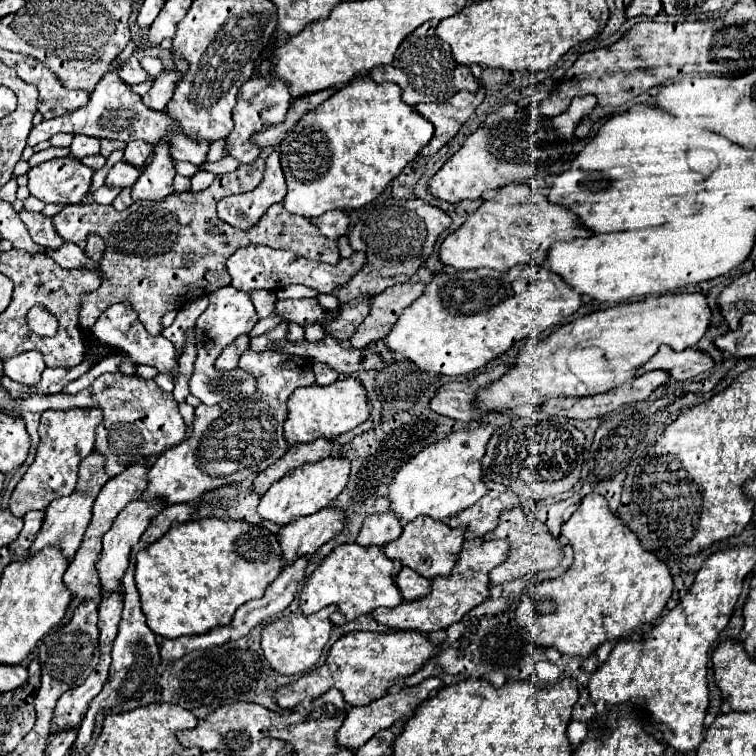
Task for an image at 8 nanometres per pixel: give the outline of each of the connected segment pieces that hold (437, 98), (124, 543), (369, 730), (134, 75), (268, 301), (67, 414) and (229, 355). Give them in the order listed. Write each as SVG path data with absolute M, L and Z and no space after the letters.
M431 22L421 24L413 30L399 46L395 60L387 66L375 66L371 70L375 82L395 82L403 88L403 100L411 106L419 102L445 102L459 90L477 90L479 82L473 78L471 70L463 64L457 64L451 56L449 44L445 44L437 34Z
M141 498L139 500L133 500L131 504L127 504L127 508L115 518L111 530L105 534L103 538L103 550L99 554L99 560L97 560L97 570L99 570L99 578L101 578L101 596L107 598L109 594L123 594L123 576L125 576L125 570L129 568L129 558L131 558L131 550L133 546L139 542L141 534L147 530L149 526L149 520L159 514L163 510L163 504L161 502L155 502L155 504L149 504L149 502L143 502Z
M427 678L427 680L423 680L421 684L417 684L417 686L413 686L413 688L405 688L403 692L399 692L399 694L385 694L383 698L379 698L379 700L373 700L371 704L367 704L367 706L361 706L361 708L351 708L349 710L349 714L347 714L347 718L345 718L345 722L343 722L343 726L337 730L337 734L335 734L335 742L337 742L337 746L341 746L341 748L349 748L349 750L357 750L357 748L361 748L367 740L371 740L379 730L385 730L385 728L391 728L391 724L395 722L395 720L399 720L399 718L403 718L403 716L407 716L407 714L413 714L413 710L423 702L423 700L427 700L435 690L439 690L443 686L443 682L439 680L439 678Z
M137 56L129 58L123 66L119 66L119 60L115 60L115 62L113 62L113 66L111 66L109 70L111 70L111 72L113 72L113 70L117 70L119 78L121 78L125 84L139 84L139 82L145 82L145 80L149 78L149 74L141 68L141 64L139 64Z
M257 290L257 292L249 292L249 296L251 296L251 300L253 300L253 304L255 304L255 310L257 310L257 314L261 316L261 318L265 318L269 312L273 312L275 310L275 302L277 302L277 298L275 298L275 292L273 290Z
M69 408L69 410L45 410L41 414L39 424L39 444L35 462L29 466L25 476L15 486L9 510L23 518L31 510L45 510L51 500L69 496L77 484L79 462L93 452L95 446L95 430L103 420L101 408Z
M239 336L233 344L229 344L221 356L217 358L217 370L233 370L237 366L239 356L249 348L249 336Z

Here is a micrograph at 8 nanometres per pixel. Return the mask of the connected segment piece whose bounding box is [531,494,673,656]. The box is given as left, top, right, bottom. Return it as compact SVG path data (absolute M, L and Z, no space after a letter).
M599 494L583 498L579 510L563 524L561 534L573 548L573 564L563 576L531 588L533 596L547 596L557 604L555 612L537 618L543 626L537 642L555 646L561 654L589 656L605 640L643 636L641 628L657 622L671 598L673 578L667 564L641 546Z

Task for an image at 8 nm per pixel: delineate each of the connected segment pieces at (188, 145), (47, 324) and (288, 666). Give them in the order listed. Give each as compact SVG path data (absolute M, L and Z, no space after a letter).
M173 134L173 138L169 138L173 160L191 162L195 166L201 166L207 162L209 144L211 142L193 142L193 138L185 138L185 134Z
M35 306L27 314L27 322L29 322L29 328L35 334L39 334L39 336L53 336L53 334L43 334L43 332L47 332L49 328L53 328L57 320L47 310L43 310L41 306Z
M325 606L311 616L293 614L293 616L285 616L281 620L269 622L261 632L261 648L271 668L277 670L279 674L297 674L297 672L311 670L317 664L321 650L329 640L329 634L331 634L329 616L333 614L333 610L335 606Z

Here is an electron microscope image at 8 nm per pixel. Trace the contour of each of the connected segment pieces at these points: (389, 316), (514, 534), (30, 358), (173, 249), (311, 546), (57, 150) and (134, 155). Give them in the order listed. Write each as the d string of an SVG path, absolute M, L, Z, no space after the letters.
M425 266L417 270L407 282L397 284L389 290L383 290L381 294L373 296L371 312L361 322L353 338L349 338L353 348L365 348L369 342L375 342L383 338L395 324L395 320L401 316L401 312L413 304L425 290L425 284L433 278L433 272L429 272Z
M511 508L511 510L499 514L499 526L493 532L483 536L483 540L493 540L493 538L505 538L509 542L509 554L501 566L497 566L489 572L491 584L503 584L503 582L521 578L529 572L555 568L555 566L559 566L559 562L563 558L563 554L559 550L559 542L547 532L547 528L541 522L535 522L535 526L531 526L521 508Z
M29 350L25 354L5 358L3 360L3 372L11 380L27 386L35 386L41 380L41 372L45 370L43 356L37 354L35 350Z
M257 158L251 164L239 164L239 168L235 172L231 172L231 174L219 174L215 178L215 182L203 192L171 194L163 202L141 200L141 202L133 202L123 212L117 212L113 206L101 206L101 204L93 202L93 204L87 204L87 206L65 206L59 214L55 214L53 216L53 226L57 228L57 234L65 242L85 240L91 232L95 232L95 234L103 236L105 244L107 244L107 248L105 248L105 268L101 268L101 286L95 292L83 294L81 302L79 302L79 324L81 324L81 328L91 328L93 322L97 322L101 312L105 312L115 302L125 302L127 300L133 306L133 310L139 314L139 320L143 322L147 332L149 334L161 334L161 330L163 330L161 318L167 312L179 310L189 300L199 298L199 296L207 296L213 290L219 290L219 288L229 284L229 274L227 274L225 262L241 246L263 244L263 246L269 246L269 248L293 250L299 256L305 256L309 260L317 260L317 262L327 262L327 264L339 262L341 256L339 256L339 250L337 250L337 240L331 240L331 238L323 236L307 218L289 214L287 210L285 210L285 222L279 222L277 216L275 216L275 222L263 218L263 220L259 220L255 228L251 228L247 232L235 230L235 228L227 226L225 222L221 222L217 218L217 202L221 198L225 198L225 196L253 190L263 180L263 172L265 172L265 160Z
M327 506L317 514L297 518L289 526L283 526L277 534L277 540L283 550L285 566L293 564L297 558L315 554L317 548L321 548L337 532L341 532L343 524L345 518L341 516L341 510Z
M50 147L46 150L34 153L29 159L30 169L53 158L70 156L70 147Z
M133 140L133 142L129 142L125 146L125 158L123 160L133 164L133 166L137 166L137 170L143 170L145 168L145 160L151 154L151 150L153 150L151 144L145 144L141 140Z

